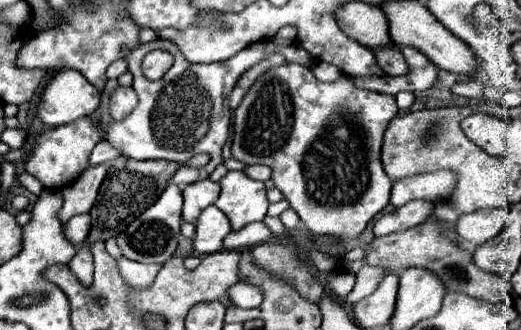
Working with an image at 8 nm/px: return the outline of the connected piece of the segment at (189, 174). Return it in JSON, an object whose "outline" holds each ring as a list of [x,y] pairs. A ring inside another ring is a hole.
{"outline":[[[158,39],[154,43],[146,43],[146,45],[140,45],[138,49],[128,51],[126,61],[128,61],[130,73],[134,75],[134,91],[138,93],[138,105],[126,119],[114,121],[104,129],[106,139],[114,147],[118,147],[126,157],[136,159],[136,161],[148,161],[148,159],[176,161],[180,169],[174,173],[172,181],[178,187],[186,187],[190,183],[206,179],[222,163],[220,153],[228,139],[228,129],[230,129],[228,95],[232,87],[236,85],[236,81],[248,67],[262,61],[268,53],[274,53],[274,51],[282,53],[286,61],[290,63],[312,65],[314,61],[312,55],[308,55],[308,51],[304,51],[298,45],[278,47],[272,41],[254,43],[226,61],[208,63],[208,65],[186,61],[180,49],[172,41],[166,41],[166,39]],[[154,49],[164,49],[174,55],[174,65],[160,81],[148,81],[140,69],[144,55]],[[198,153],[206,153],[210,161],[202,167],[188,167],[188,161]]]}

